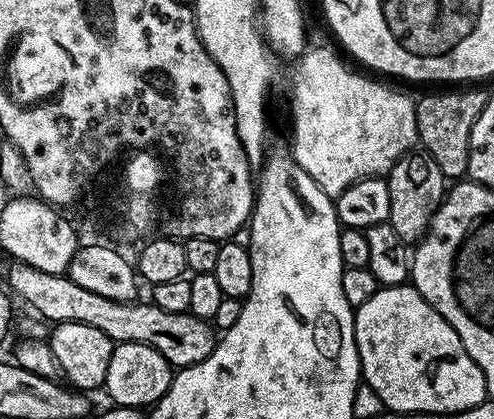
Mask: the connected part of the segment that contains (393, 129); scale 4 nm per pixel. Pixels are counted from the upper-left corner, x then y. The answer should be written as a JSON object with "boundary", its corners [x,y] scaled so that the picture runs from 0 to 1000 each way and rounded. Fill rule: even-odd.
{"boundary":[[[664,115],[617,122],[597,153],[591,172],[591,372],[603,396],[652,444],[662,468],[684,470],[717,434],[777,420],[806,377],[824,372],[844,351],[842,239],[836,232],[711,172]]]}

